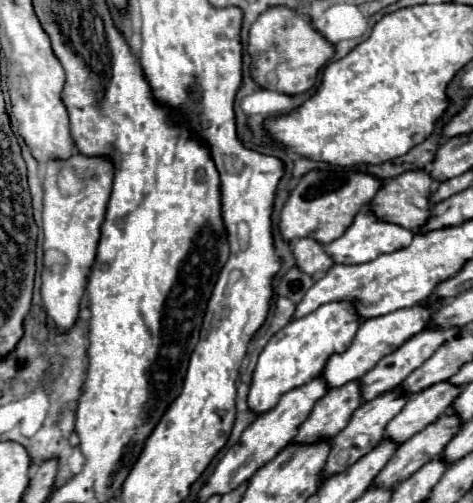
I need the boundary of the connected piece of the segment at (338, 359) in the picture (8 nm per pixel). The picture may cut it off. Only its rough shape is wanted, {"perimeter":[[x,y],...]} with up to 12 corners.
{"perimeter":[[430,307],[392,311],[358,327],[328,357],[326,387],[358,381],[382,355],[426,329]]}

